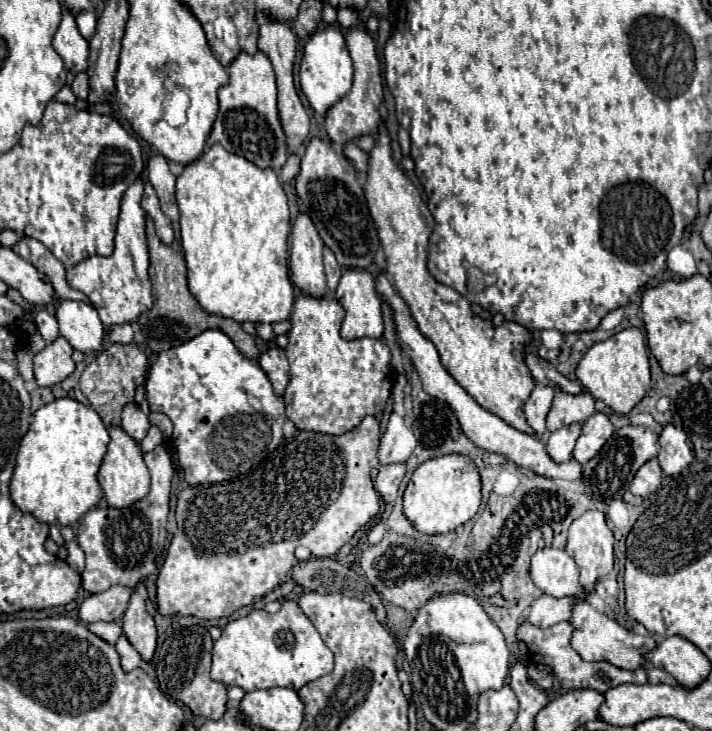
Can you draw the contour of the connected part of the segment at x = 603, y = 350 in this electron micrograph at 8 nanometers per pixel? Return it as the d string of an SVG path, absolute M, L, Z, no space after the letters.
M629 327L589 347L577 365L577 379L595 399L601 399L615 413L629 413L651 387L649 355L643 333L637 327Z

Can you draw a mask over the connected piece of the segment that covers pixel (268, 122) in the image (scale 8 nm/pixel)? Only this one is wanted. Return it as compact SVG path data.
M259 51L253 57L239 53L229 67L229 85L219 89L219 115L207 145L223 145L229 153L245 157L261 169L279 171L287 161L287 137L277 109L277 85L271 61Z

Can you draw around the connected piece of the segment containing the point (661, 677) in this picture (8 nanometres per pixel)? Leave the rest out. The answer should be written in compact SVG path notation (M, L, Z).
M651 667L649 671L649 683L669 683L669 685L675 685L675 677L663 669L657 669L657 667Z

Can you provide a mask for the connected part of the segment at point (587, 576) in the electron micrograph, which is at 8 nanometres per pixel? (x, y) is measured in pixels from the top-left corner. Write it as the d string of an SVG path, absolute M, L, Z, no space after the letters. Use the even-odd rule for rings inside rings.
M593 509L577 517L569 527L567 551L573 553L581 569L581 585L591 591L601 575L613 569L613 531L607 527L605 513Z

